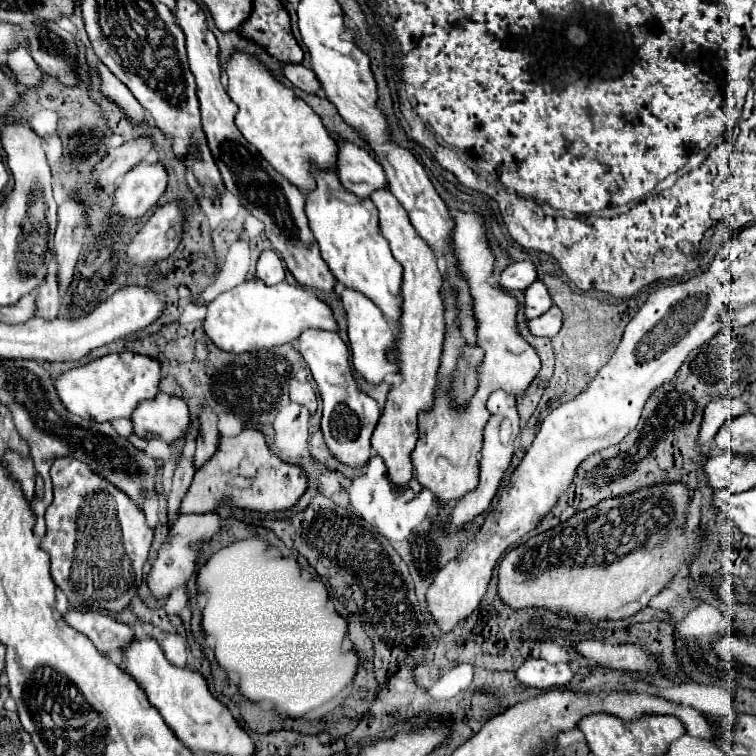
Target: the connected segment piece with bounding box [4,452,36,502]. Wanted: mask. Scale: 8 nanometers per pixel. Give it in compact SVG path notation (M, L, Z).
M6 452L4 454L4 466L8 470L8 474L20 482L22 494L24 498L30 502L34 498L34 478L36 478L36 470L32 464L32 458L28 456L28 460L22 460L16 452Z

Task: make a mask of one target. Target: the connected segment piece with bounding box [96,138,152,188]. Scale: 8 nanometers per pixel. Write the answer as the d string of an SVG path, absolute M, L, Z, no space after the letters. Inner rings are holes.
M138 138L132 142L126 142L114 150L108 150L106 158L96 166L96 180L102 188L118 184L118 180L132 170L136 164L140 164L148 152L152 150L152 140Z

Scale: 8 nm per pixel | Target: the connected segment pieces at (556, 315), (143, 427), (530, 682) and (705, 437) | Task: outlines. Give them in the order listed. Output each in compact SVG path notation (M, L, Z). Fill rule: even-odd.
M552 306L548 312L544 312L542 316L534 318L528 322L528 330L532 336L544 336L544 338L552 338L562 326L562 312L556 310L556 306Z
M158 392L156 398L140 402L130 420L138 438L160 438L164 442L174 442L184 436L190 418L188 406L182 398Z
M530 658L516 670L516 678L524 686L532 686L532 688L540 688L540 690L568 686L572 676L574 676L574 672L570 670L570 666L566 662L550 664L542 658Z
M714 398L704 408L704 418L702 418L702 424L700 424L698 442L710 444L724 422L728 422L730 418L740 416L744 412L748 412L748 406L738 398Z

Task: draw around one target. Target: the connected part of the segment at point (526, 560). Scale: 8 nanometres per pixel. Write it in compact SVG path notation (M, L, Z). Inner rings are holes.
M658 484L654 488L644 488L644 490L638 490L630 496L622 496L622 498L610 498L610 500L604 500L600 502L598 506L594 506L592 510L584 510L576 516L572 516L568 522L544 532L544 534L538 534L534 538L530 538L526 544L510 550L504 560L500 562L500 568L498 568L498 598L502 600L504 606L512 608L512 610L522 610L522 608L540 608L540 610L550 610L558 616L570 616L578 622L584 622L584 620L590 620L590 622L602 622L602 620L620 620L620 618L628 618L636 612L640 612L642 608L648 606L648 602L652 600L652 596L656 596L662 588L668 586L668 582L678 574L678 570L682 566L688 566L694 558L694 554L698 554L702 542L698 540L700 536L694 532L692 536L686 536L686 516L688 516L688 504L690 504L690 498L688 498L688 492L684 486L680 484Z

